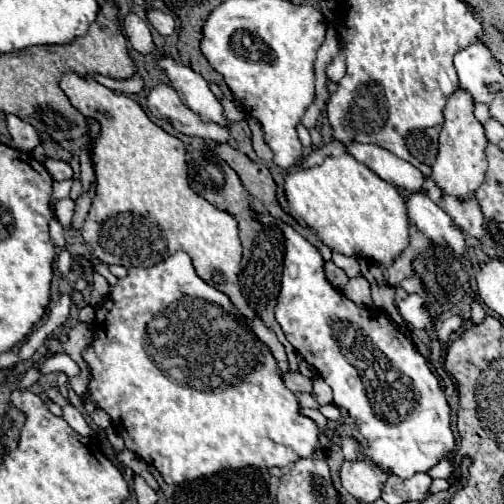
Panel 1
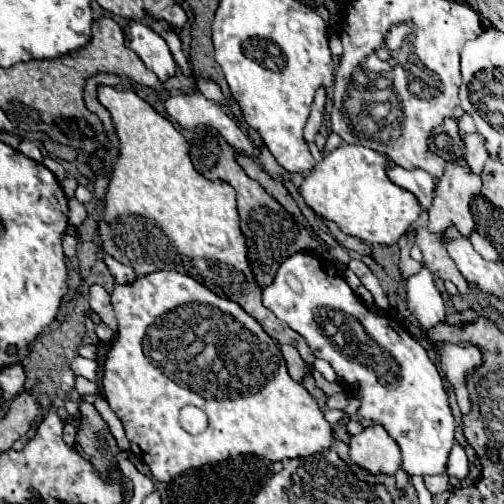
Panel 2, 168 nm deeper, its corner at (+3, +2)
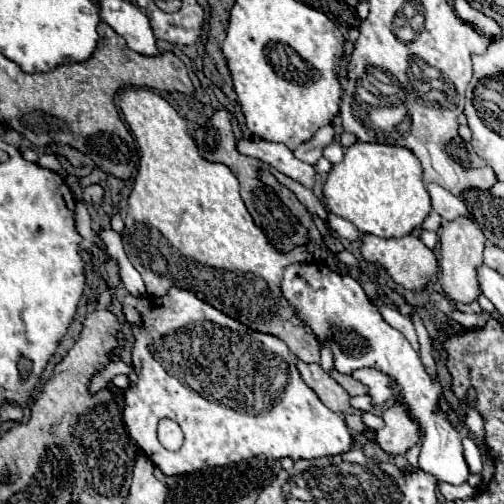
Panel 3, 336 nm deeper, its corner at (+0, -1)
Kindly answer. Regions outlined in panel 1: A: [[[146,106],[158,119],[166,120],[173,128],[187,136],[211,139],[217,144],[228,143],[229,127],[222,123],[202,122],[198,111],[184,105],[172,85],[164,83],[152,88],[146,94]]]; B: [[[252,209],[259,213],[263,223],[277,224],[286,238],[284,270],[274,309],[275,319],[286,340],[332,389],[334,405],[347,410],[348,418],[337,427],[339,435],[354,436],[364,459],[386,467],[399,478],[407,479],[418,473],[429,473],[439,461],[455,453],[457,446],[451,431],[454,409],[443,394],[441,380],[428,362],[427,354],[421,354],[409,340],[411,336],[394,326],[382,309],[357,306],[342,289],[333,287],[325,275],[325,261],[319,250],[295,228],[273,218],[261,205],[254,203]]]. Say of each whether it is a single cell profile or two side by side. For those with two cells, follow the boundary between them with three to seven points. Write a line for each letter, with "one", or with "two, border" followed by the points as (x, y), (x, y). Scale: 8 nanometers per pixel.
A: one
B: one

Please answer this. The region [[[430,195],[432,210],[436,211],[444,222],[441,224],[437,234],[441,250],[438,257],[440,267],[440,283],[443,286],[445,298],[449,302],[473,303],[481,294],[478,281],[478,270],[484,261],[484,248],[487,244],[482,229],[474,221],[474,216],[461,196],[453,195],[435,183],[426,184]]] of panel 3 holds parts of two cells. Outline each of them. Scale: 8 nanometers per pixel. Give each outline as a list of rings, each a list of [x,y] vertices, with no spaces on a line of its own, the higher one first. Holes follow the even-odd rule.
[[[435,183],[426,184],[430,195],[432,210],[436,211],[444,220],[451,221],[458,217],[465,217],[474,220],[474,216],[461,196],[453,195]]]
[[[458,217],[455,220],[441,224],[438,232],[438,243],[441,250],[438,257],[440,267],[440,283],[443,286],[445,298],[449,302],[473,303],[481,294],[478,281],[478,270],[484,261],[484,248],[487,244],[482,229],[472,219]]]

